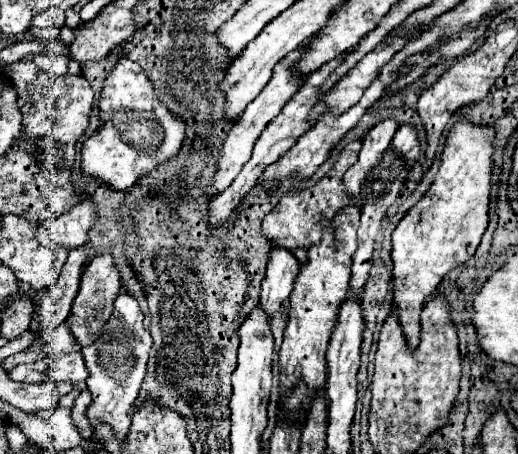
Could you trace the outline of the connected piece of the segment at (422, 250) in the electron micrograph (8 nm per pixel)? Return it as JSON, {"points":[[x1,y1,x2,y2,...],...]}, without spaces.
{"points":[[466,120,454,124,446,138,440,170,434,176,430,190,406,212,392,232,392,304,404,338,408,340,408,348,412,350,418,346,420,312,424,302,450,270,472,258,482,234,486,232,494,150,492,142,494,132,490,126,482,128]]}

